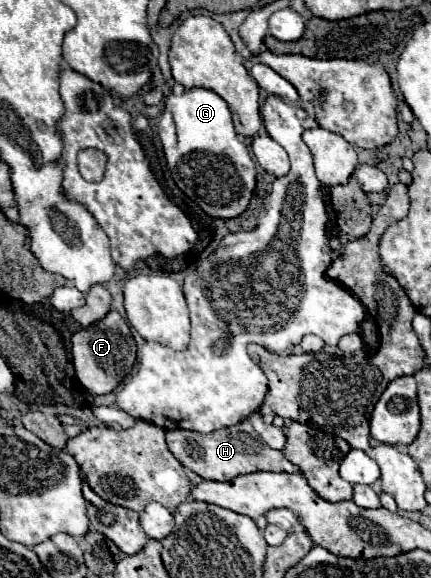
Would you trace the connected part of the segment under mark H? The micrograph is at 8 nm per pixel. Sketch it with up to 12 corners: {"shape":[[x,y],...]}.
{"shape":[[248,419],[210,435],[168,429],[170,453],[202,479],[300,473]]}

